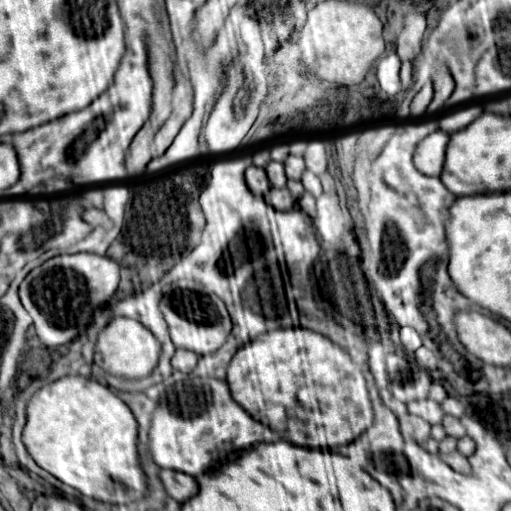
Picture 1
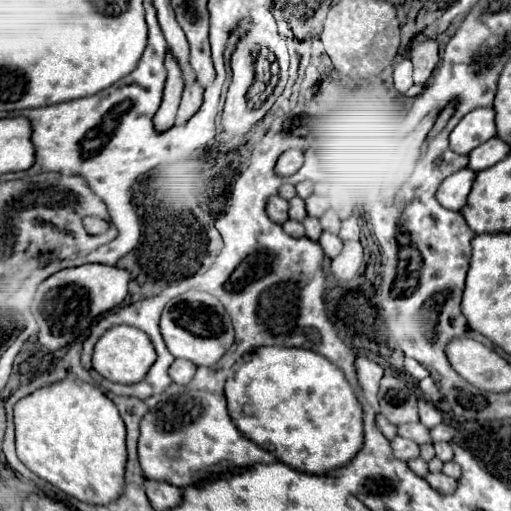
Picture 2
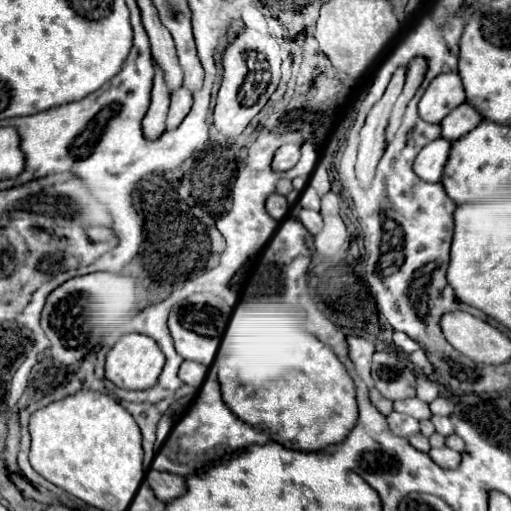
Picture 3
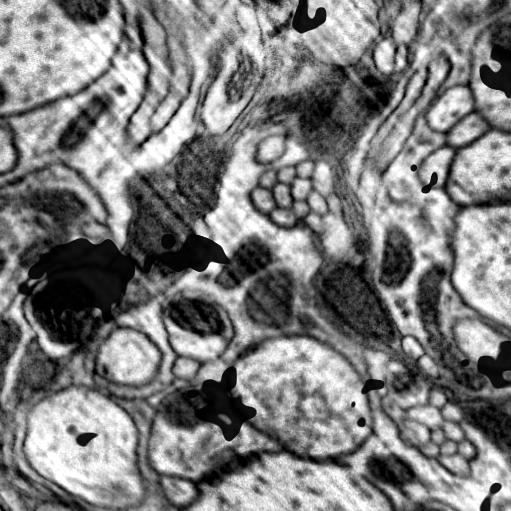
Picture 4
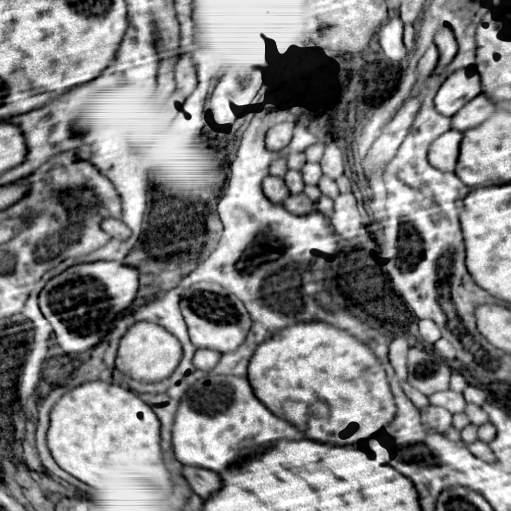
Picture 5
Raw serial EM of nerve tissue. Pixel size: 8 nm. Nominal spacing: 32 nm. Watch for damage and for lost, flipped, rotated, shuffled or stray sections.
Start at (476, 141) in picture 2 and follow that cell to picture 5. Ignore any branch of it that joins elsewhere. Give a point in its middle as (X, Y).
(461, 88)

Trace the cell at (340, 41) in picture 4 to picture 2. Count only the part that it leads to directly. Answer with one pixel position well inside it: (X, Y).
(362, 35)

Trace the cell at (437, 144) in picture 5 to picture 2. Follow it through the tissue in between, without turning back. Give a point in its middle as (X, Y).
(453, 192)

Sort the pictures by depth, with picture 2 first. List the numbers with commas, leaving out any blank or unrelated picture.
2, 3, 4, 1, 5

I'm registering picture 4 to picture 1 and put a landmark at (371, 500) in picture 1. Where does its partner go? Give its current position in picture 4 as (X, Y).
(373, 507)

